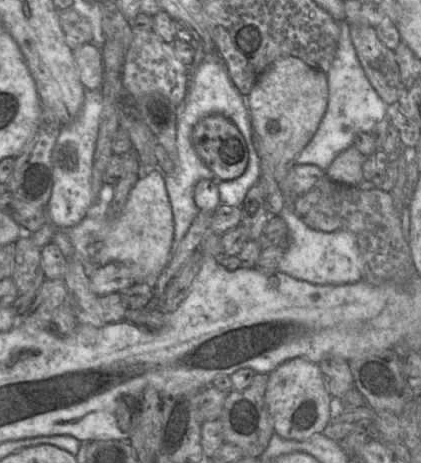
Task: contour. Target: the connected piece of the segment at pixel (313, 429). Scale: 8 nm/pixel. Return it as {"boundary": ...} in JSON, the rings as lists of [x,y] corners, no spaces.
{"boundary":[[[293,358],[269,373],[264,401],[273,421],[274,432],[284,439],[303,441],[314,434],[324,433],[336,411],[317,363],[305,358]]]}

